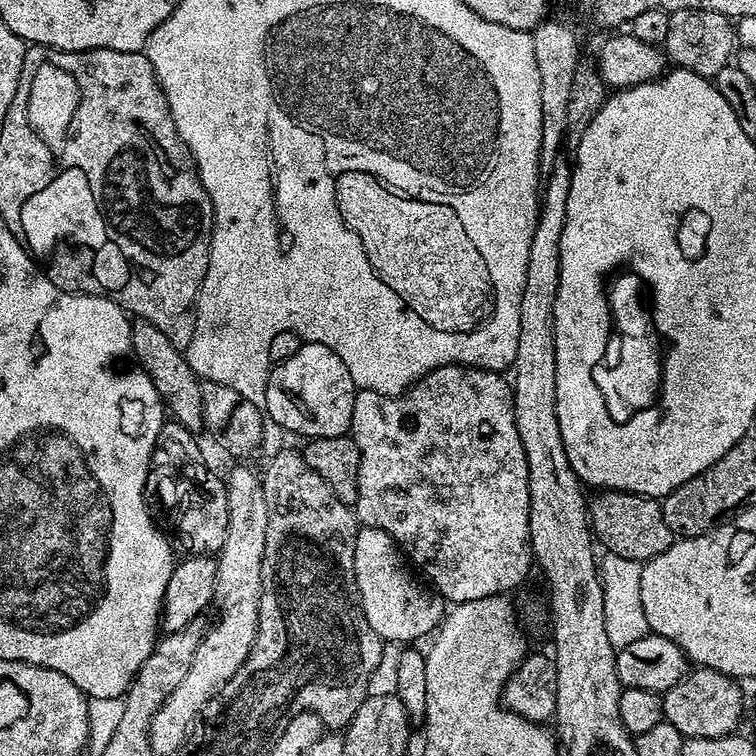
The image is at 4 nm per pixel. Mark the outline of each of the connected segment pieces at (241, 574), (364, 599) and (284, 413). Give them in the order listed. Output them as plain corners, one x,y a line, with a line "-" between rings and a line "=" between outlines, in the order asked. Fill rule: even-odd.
232,468
228,472
226,481
226,510
228,511
228,533
226,542
221,546
216,560
216,599
214,608
220,611
220,617
205,631
203,640
200,641
198,650
194,654
192,664
188,672
178,682
178,686
166,698
166,702
153,714
148,731
148,740
152,743
152,749
158,754
164,752
176,752
188,736
188,719
195,712
204,708
204,703
212,695
223,689
227,680
232,678
239,667
246,662
250,650
256,641
256,631
260,625
260,575
265,575
264,551
266,550
266,538
268,537
268,511
266,510
266,494
264,493
264,481
259,471
252,468
=
361,527
357,531
354,542
354,578
358,586
362,610
366,614
366,622
370,622
370,630
374,630
374,634
378,634
381,640
401,646
420,642
416,640
422,639
423,636
431,637
439,629
446,615
444,597
439,594
428,597
424,593
423,586
412,577
411,571
413,572
413,569
406,563
406,557
400,545
390,534
386,534
386,530
=
304,342
298,354
269,371
262,408
267,419
285,428
280,429
285,433
297,432
303,438
342,436
351,429
357,391
350,370
346,370
342,358
330,346

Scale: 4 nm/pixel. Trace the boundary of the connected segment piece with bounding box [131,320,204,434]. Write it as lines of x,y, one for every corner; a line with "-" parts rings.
136,320
132,326
132,350
131,355
134,357
135,363
150,378
150,382
154,386
154,390
158,390
160,400
164,404
165,409
170,413
171,419
177,424
186,426
193,434
199,433
204,427
204,418
202,416
202,383
195,370
188,365
188,357
181,349
174,346
174,342
170,342
170,338
166,338
166,334
162,334
162,330
158,330
158,326
150,326
150,322
145,320

